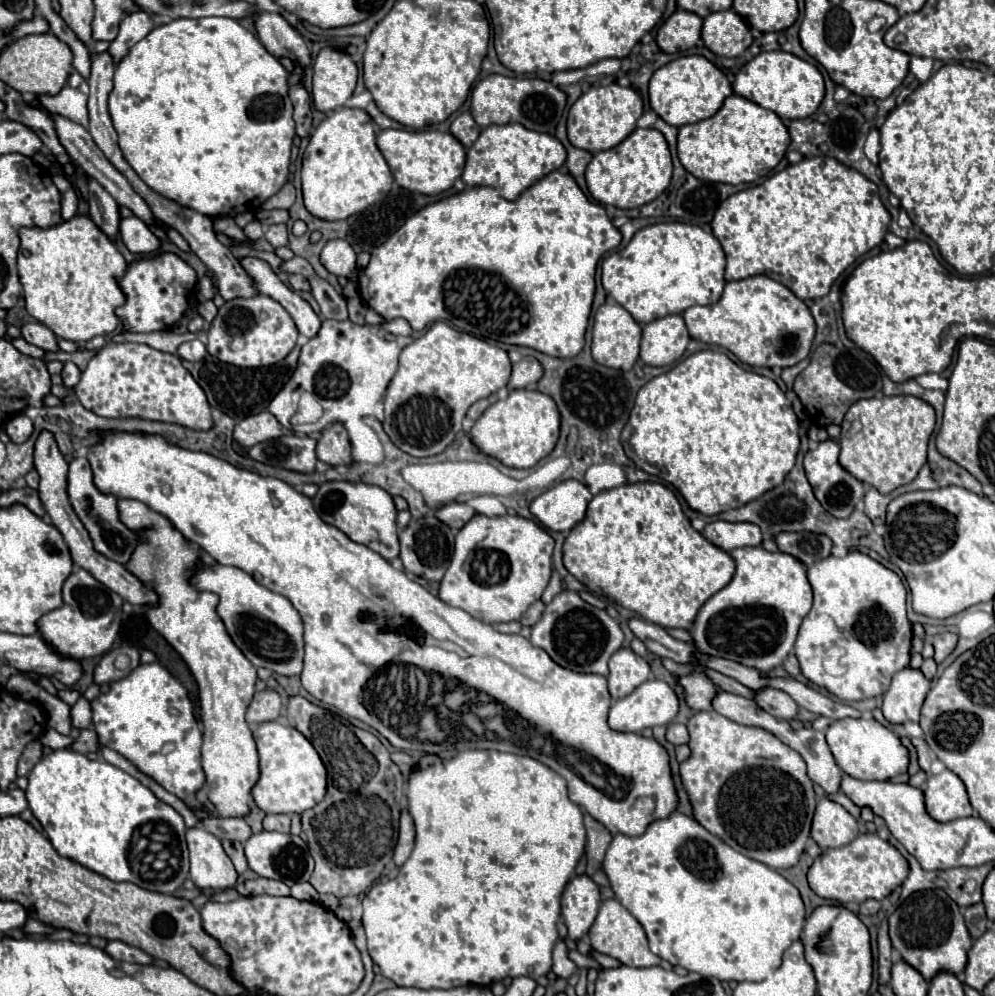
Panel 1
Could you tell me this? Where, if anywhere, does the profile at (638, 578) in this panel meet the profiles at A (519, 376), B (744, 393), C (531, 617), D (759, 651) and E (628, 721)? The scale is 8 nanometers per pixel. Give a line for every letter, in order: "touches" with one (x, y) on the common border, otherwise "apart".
A: apart
B: touches (666, 484)
C: apart
D: touches (717, 591)
E: apart

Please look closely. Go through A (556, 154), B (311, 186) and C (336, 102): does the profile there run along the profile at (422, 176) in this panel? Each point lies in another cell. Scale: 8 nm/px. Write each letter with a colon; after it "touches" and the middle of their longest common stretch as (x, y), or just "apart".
A: touches (464, 164)
B: touches (384, 158)
C: apart

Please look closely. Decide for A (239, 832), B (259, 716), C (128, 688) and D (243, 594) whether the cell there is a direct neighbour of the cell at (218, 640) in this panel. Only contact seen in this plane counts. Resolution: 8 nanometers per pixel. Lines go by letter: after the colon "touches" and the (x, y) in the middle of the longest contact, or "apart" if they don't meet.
A: touches (229, 816)
B: touches (246, 711)
C: touches (200, 757)
D: touches (218, 615)

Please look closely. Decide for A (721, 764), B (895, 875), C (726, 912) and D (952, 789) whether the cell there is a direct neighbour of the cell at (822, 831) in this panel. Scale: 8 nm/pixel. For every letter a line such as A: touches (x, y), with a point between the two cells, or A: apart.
A: touches (812, 820)
B: touches (843, 845)
C: apart
D: apart

